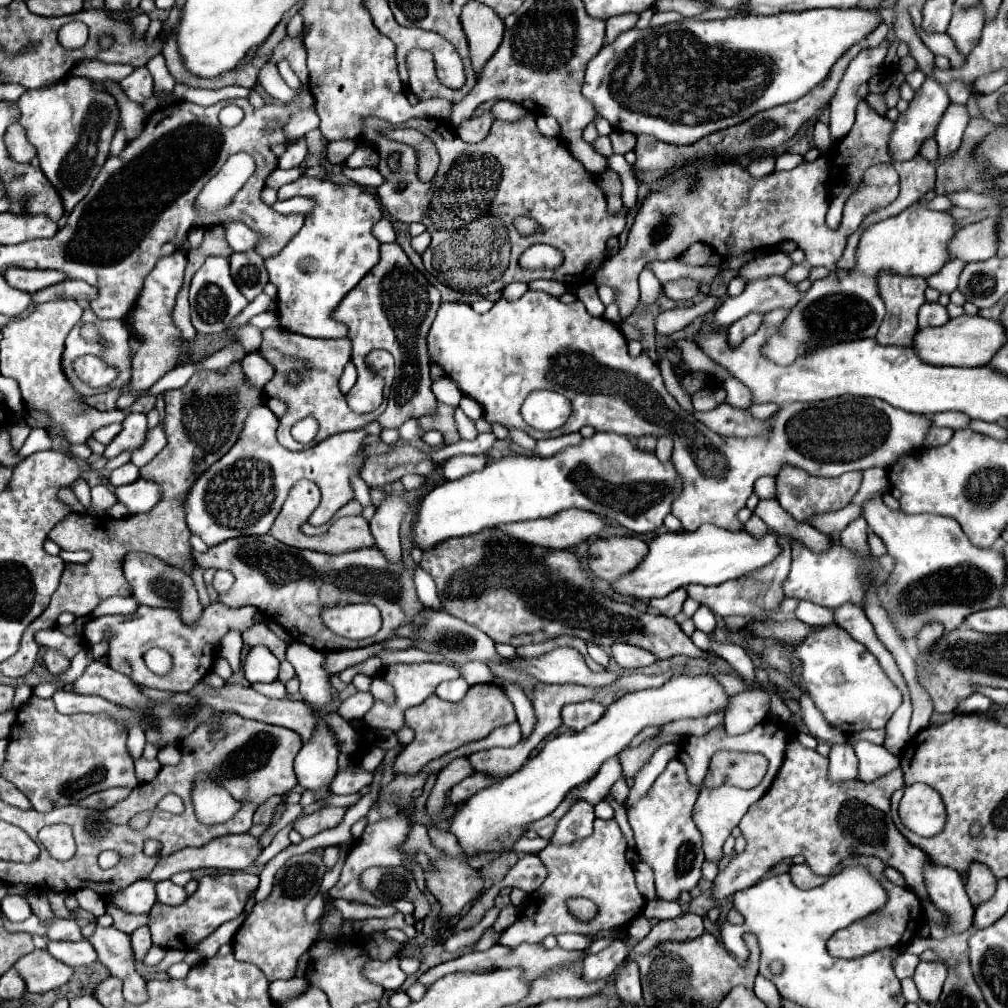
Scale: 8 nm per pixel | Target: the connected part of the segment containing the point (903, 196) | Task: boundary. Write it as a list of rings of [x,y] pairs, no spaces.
[[[921,154],[915,156],[917,168],[899,168],[901,178],[901,192],[893,204],[889,204],[885,210],[877,212],[879,220],[887,220],[909,208],[911,204],[919,202],[929,190],[935,186],[935,166],[927,162]]]

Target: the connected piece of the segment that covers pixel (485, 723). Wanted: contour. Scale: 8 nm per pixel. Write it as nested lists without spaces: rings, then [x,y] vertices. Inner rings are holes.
[[[477,684],[477,686],[471,686],[467,696],[457,704],[443,702],[433,694],[421,706],[409,708],[405,712],[405,720],[407,720],[407,726],[415,730],[415,740],[411,744],[407,744],[403,748],[403,752],[397,756],[397,760],[393,764],[393,776],[399,776],[399,774],[407,774],[407,776],[413,774],[415,776],[431,760],[441,758],[443,754],[457,750],[473,740],[475,742],[483,740],[495,728],[515,722],[515,710],[513,710],[513,704],[509,702],[509,698],[505,696],[501,686]]]

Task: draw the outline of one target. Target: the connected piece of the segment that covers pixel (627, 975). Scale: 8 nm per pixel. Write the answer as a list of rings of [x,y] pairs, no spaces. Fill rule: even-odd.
[[[635,962],[621,966],[617,970],[617,992],[621,994],[623,1004],[637,1006],[641,1002],[641,982],[639,982],[639,968]]]

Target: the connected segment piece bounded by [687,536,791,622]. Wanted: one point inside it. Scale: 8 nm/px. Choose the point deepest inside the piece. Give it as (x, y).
(759, 595)

